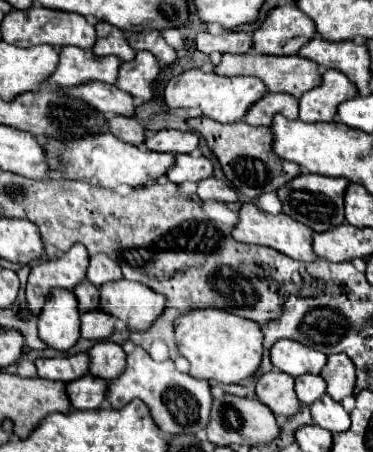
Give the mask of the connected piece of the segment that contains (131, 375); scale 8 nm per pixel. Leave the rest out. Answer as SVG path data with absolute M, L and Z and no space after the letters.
M135 346L135 350L127 354L125 372L109 382L105 398L109 400L111 408L123 408L133 398L143 400L147 408L151 408L151 418L165 434L187 434L205 428L213 402L207 380L197 380L189 374L179 372L173 360L157 362L139 346Z

